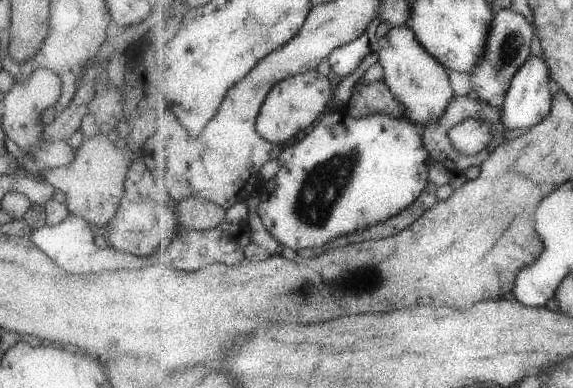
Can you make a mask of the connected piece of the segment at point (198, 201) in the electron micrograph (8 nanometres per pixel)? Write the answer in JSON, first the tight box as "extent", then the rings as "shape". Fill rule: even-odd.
{"extent":[178,197,227,231],"shape":[[[189,197],[179,202],[178,215],[184,228],[206,231],[223,224],[227,218],[227,209],[204,198]]]}

